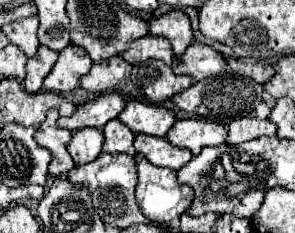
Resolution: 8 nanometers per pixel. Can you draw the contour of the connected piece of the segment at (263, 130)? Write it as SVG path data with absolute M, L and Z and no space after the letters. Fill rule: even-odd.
M241 117L241 119L235 119L229 125L227 143L237 145L237 143L243 143L243 141L249 141L249 139L271 137L271 135L277 135L277 125L273 121L269 121L269 119L259 121L259 119L253 119L253 117Z

